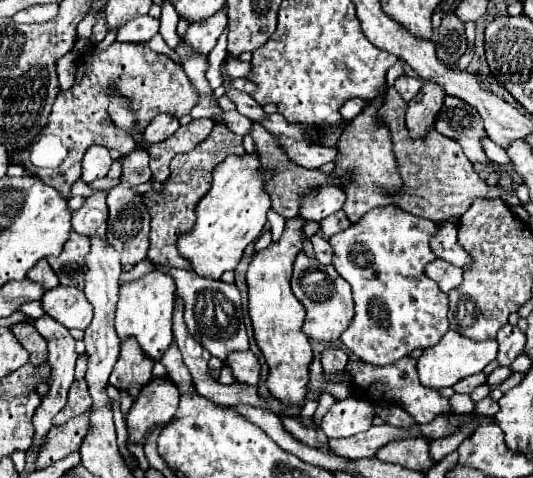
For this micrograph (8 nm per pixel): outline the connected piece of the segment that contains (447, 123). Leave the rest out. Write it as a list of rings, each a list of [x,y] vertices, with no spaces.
[[[446,96],[444,98],[444,106],[436,118],[436,126],[434,126],[440,134],[456,140],[464,154],[472,160],[472,162],[482,162],[482,164],[490,164],[490,160],[486,158],[482,146],[480,146],[480,138],[486,134],[484,132],[484,124],[482,118],[478,114],[478,110],[470,104],[466,104],[460,98],[452,98]]]

